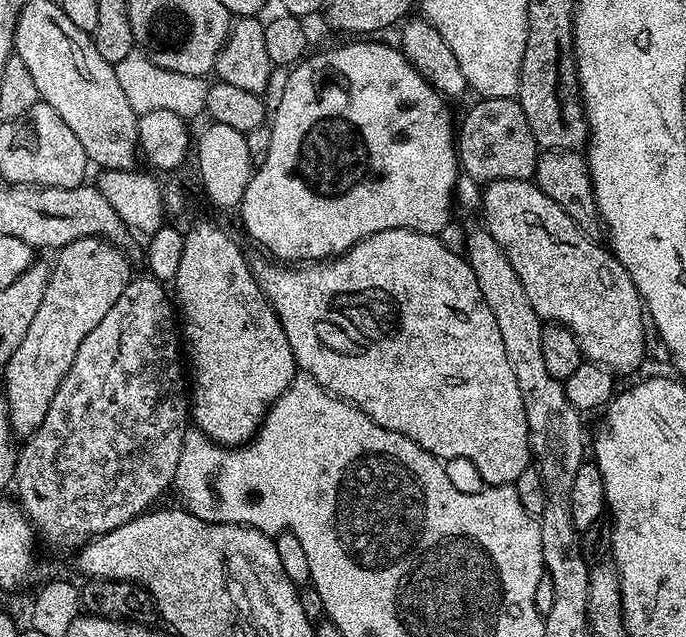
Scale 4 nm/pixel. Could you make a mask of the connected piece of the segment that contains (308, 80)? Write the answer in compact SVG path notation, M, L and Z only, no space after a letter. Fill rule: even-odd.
M372 38L357 40L360 40L357 44L344 44L341 48L328 48L317 56L309 55L289 71L293 72L289 74L284 93L276 104L276 124L274 135L270 138L270 154L266 154L266 162L253 171L246 186L246 194L238 205L240 220L249 238L261 244L270 255L277 256L272 257L277 261L323 262L340 256L359 240L365 240L382 230L405 228L435 236L443 233L443 228L448 224L448 211L452 208L452 200L454 204L454 189L462 172L458 159L458 136L454 131L454 120L452 124L452 112L448 109L449 101L425 82L422 74L418 74L416 67L404 57L399 47L375 44Z

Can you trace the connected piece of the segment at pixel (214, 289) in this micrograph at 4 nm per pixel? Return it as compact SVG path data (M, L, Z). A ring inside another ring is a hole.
M204 220L187 229L182 259L174 281L174 300L178 305L178 320L182 325L182 340L186 352L192 355L190 364L190 416L195 427L210 440L225 446L239 446L256 435L261 420L275 400L290 386L298 374L296 359L286 342L286 330L264 297L256 273L244 257L236 240L224 228Z

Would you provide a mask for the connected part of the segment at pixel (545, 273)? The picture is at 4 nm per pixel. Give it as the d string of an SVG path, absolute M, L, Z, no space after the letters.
M517 180L487 181L482 188L483 212L483 227L488 229L489 234L494 238L494 242L498 242L498 246L502 246L506 258L510 258L510 266L514 266L514 271L518 274L518 278L522 278L522 287L526 289L526 298L530 298L530 306L534 306L534 310L540 315L541 321L561 324L570 329L574 334L574 338L578 338L578 346L585 361L593 364L601 364L604 368L609 368L614 374L621 374L620 372L635 373L643 360L646 359L646 352L644 352L644 320L646 324L646 309L643 300L640 299L640 291L634 286L630 274L624 269L622 262L617 256L613 256L605 245L603 248L602 245L595 244L591 240L592 236L587 231L580 229L565 214L563 208L552 201L535 182L521 182Z

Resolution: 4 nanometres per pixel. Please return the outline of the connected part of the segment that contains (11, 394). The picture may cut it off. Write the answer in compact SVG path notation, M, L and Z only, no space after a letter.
M87 236L70 242L65 248L55 253L56 260L54 259L52 264L46 294L42 294L42 303L30 321L26 338L22 338L18 350L14 350L10 362L2 370L2 375L4 375L2 390L8 399L12 431L17 437L27 438L36 433L62 378L66 376L74 362L78 346L82 344L86 334L90 334L90 330L94 330L94 326L98 326L98 322L102 322L102 318L110 314L110 306L114 306L114 302L122 298L122 290L126 290L128 281L133 279L134 272L128 265L127 258L115 247L119 248L111 239Z

